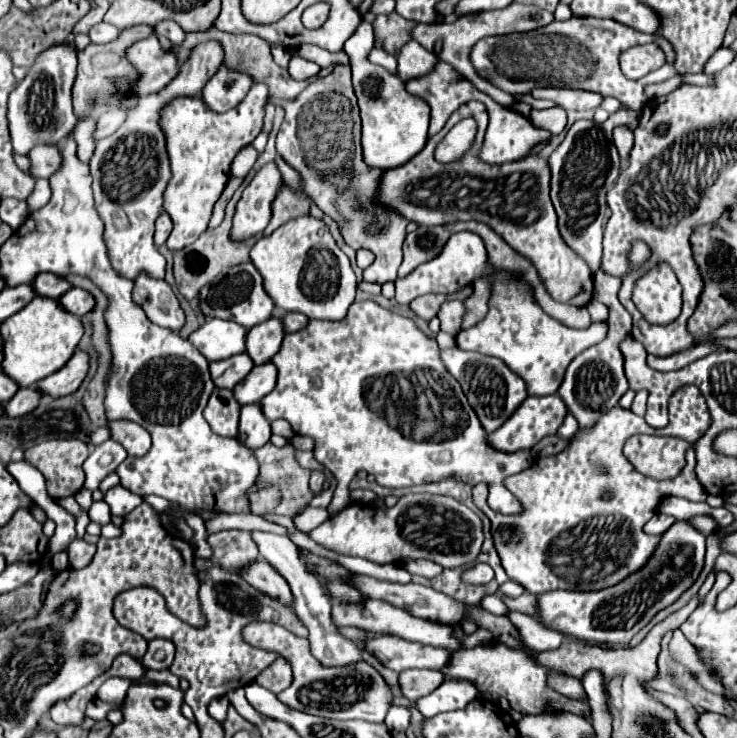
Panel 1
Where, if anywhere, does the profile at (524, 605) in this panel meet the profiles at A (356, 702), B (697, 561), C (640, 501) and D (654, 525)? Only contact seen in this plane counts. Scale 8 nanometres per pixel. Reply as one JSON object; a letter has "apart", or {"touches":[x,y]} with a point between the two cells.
{"A":"apart","B":{"touches":[539,609]},"C":{"touches":[531,592]},"D":"apart"}

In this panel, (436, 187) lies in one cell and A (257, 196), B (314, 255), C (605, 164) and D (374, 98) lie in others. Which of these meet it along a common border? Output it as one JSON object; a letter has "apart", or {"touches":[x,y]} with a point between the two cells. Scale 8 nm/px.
{"A":"apart","B":"apart","C":{"touches":[557,223]},"D":{"touches":[411,158]}}

